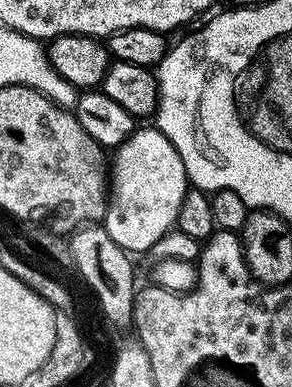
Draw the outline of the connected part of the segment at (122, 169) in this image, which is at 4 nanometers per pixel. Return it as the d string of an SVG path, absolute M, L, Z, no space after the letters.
M138 128L112 158L109 210L105 213L103 227L126 253L148 254L166 235L178 228L180 212L190 188L179 151L175 151L160 129Z

